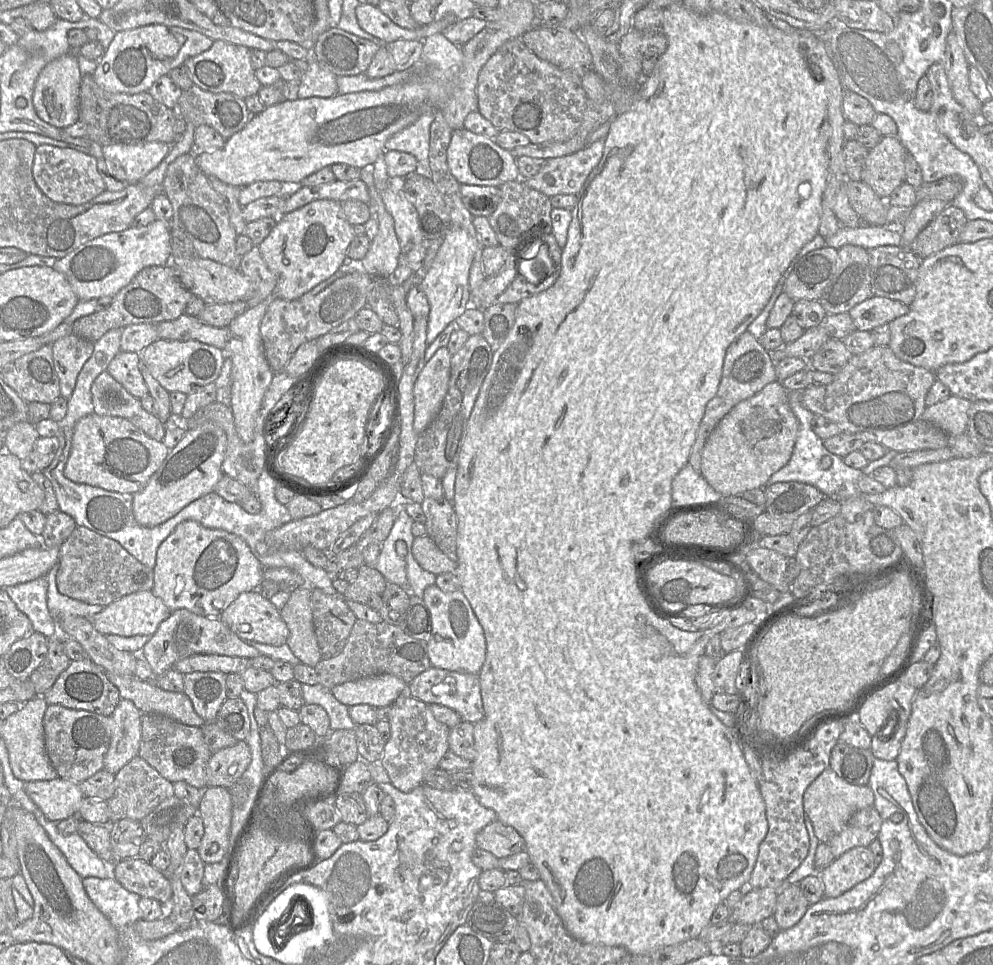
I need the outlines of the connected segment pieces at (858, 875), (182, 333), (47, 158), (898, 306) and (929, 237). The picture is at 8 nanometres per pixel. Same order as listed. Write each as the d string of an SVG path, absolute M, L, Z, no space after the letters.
M859 846L834 859L817 874L824 885L824 897L835 898L869 878L875 869L873 852L869 847Z
M183 313L175 320L156 324L159 339L197 340L204 344L224 349L229 338L228 327L214 327L204 323L199 317Z
M46 144L37 146L33 162L33 178L38 188L48 198L63 204L81 205L106 190L105 183L98 172L97 159L72 148Z
M872 295L855 305L848 313L857 330L871 331L905 315L908 311L909 305L901 301Z
M948 205L914 239L909 249L920 259L958 242L968 220L963 210Z

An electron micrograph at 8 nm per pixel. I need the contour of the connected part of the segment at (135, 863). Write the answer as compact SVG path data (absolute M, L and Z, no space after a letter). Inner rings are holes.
M139 857L126 858L112 866L113 878L141 897L153 898L165 906L172 899L170 881L164 872Z

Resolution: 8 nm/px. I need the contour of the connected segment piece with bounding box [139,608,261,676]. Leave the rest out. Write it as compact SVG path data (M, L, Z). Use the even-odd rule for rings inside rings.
M184 608L171 612L170 616L161 622L139 653L148 661L152 671L157 676L172 669L177 661L196 654L216 654L248 659L261 656L256 648L240 639L219 618L200 616Z

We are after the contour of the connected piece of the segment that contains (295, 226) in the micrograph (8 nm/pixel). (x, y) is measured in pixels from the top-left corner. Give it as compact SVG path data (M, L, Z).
M316 200L281 215L270 234L259 244L260 253L276 277L273 293L293 301L331 277L343 264L347 249L355 238L353 225L345 218L342 204L334 200Z

